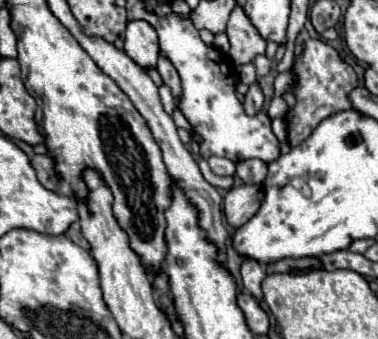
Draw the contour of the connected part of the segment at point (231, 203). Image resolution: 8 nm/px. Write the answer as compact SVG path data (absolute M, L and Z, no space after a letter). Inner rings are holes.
M241 185L229 189L229 193L223 199L223 213L231 227L245 225L257 211L263 199L261 187Z

